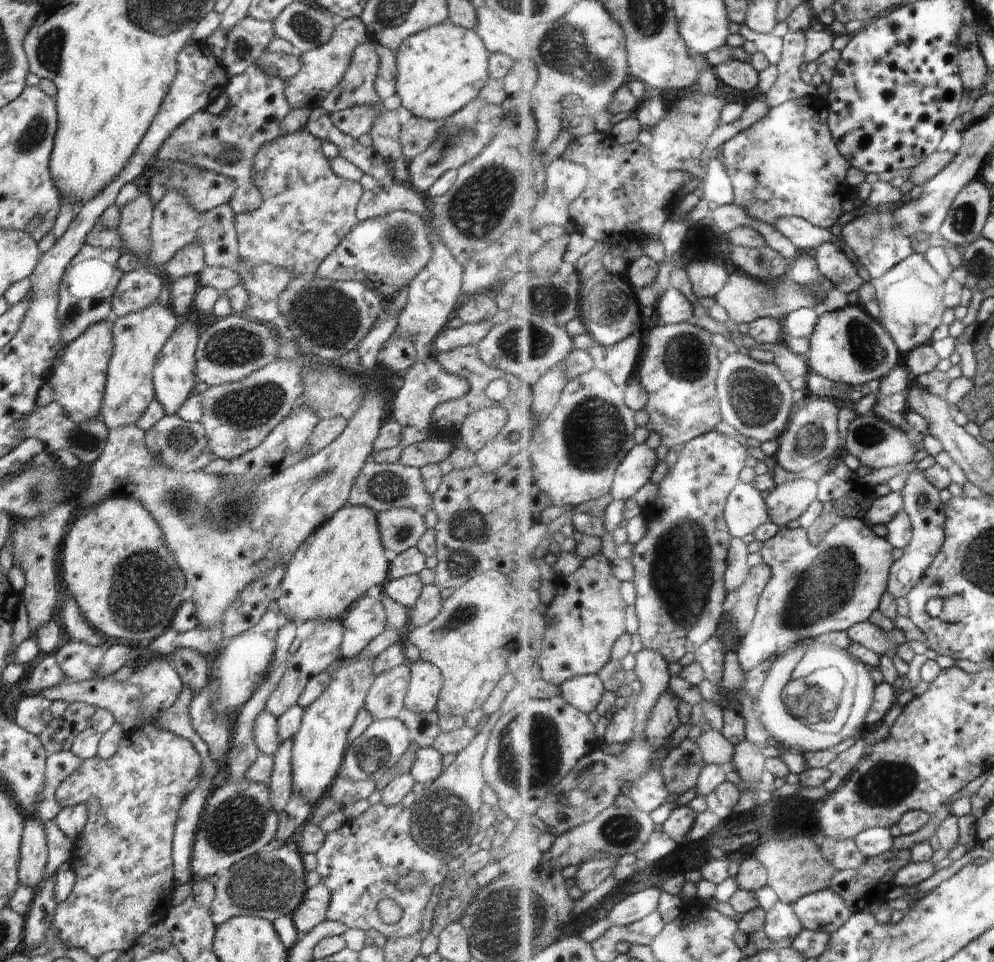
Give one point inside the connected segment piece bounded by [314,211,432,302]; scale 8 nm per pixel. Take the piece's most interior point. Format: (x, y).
(386, 253)

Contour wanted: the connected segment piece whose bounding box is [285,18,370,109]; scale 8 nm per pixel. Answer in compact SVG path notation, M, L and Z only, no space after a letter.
M359 18L341 20L334 28L332 38L324 46L305 51L300 56L300 71L286 81L285 96L290 107L292 109L314 109L316 104L321 105L322 100L330 94L338 82L342 81L342 76L346 73L358 44L364 44L369 39L366 28Z

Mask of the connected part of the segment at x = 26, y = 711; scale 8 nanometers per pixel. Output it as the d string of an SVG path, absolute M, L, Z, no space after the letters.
M24 697L16 706L14 723L38 737L51 720L51 702L46 698Z

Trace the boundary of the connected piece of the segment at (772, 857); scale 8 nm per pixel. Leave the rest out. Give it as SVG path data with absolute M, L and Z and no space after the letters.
M794 838L788 842L768 842L758 848L756 855L769 871L769 886L783 902L794 905L812 892L830 888L832 878L836 876L836 866L826 860L822 848L810 838Z

